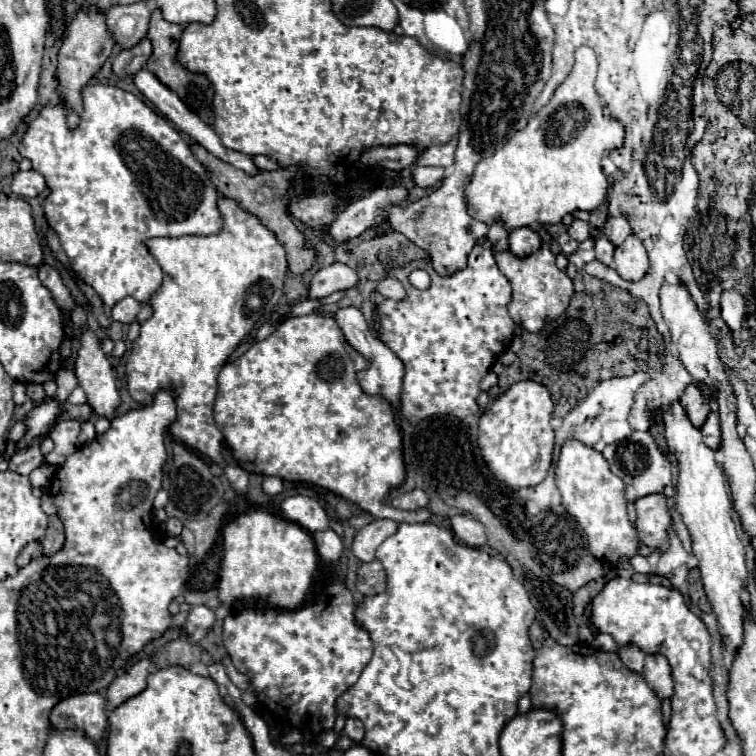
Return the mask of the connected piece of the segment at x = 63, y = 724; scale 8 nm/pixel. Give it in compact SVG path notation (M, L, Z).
M98 692L94 694L74 694L60 700L50 712L50 730L70 730L78 728L86 732L92 742L100 742L106 728L106 698Z

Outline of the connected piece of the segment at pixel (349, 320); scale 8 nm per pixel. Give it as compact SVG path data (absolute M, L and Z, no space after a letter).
M340 308L336 312L336 322L342 328L342 332L344 332L346 340L350 342L350 346L356 352L360 352L370 362L368 368L358 372L358 382L360 382L362 390L368 396L382 396L392 406L398 406L400 390L402 390L402 378L404 378L404 364L402 364L402 360L380 338L372 336L372 332L368 330L368 324L366 324L366 320L364 320L364 316L362 316L362 312L358 308Z

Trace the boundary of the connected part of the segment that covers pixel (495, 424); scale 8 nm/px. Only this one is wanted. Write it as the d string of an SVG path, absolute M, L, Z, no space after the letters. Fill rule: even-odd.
M532 380L516 382L502 396L492 400L480 416L478 444L482 458L496 480L504 482L512 490L520 490L536 486L546 478L554 452L554 430L550 426L552 410L554 402L550 392Z

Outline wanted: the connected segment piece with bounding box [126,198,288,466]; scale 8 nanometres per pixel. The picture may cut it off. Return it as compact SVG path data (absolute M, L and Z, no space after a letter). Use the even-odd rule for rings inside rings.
M220 198L218 208L226 220L224 230L218 236L182 236L182 238L152 238L146 242L152 256L164 270L164 282L150 298L154 308L152 318L140 326L140 336L132 342L126 362L126 382L130 396L146 406L154 400L158 390L166 390L176 402L176 420L168 428L170 434L182 442L188 450L198 452L214 464L226 466L222 460L222 432L214 424L212 404L216 398L218 372L228 362L238 344L252 332L252 328L264 320L266 312L278 304L288 270L286 252L272 232L266 232L254 216L246 216L242 208L234 208L234 200Z

